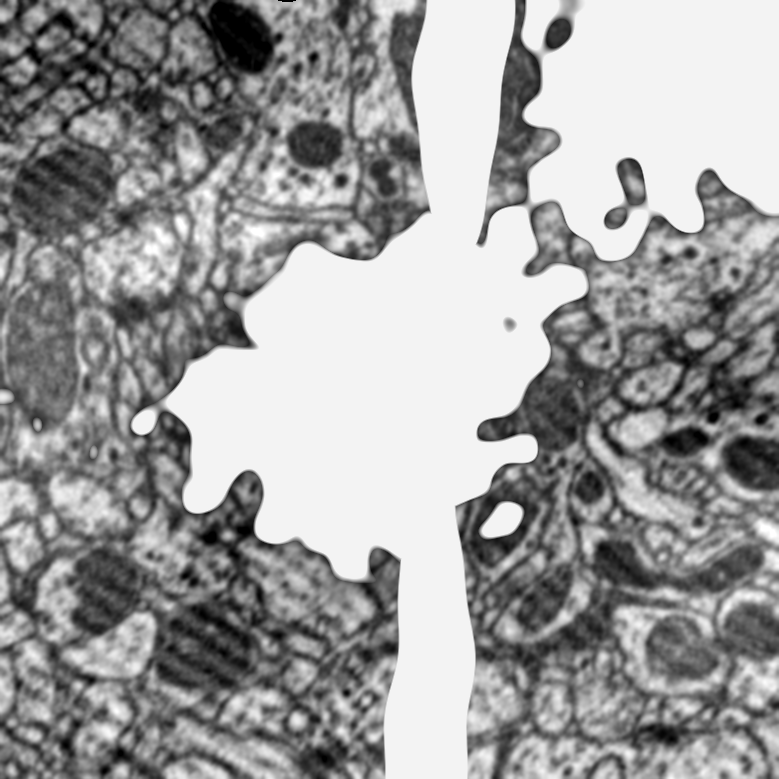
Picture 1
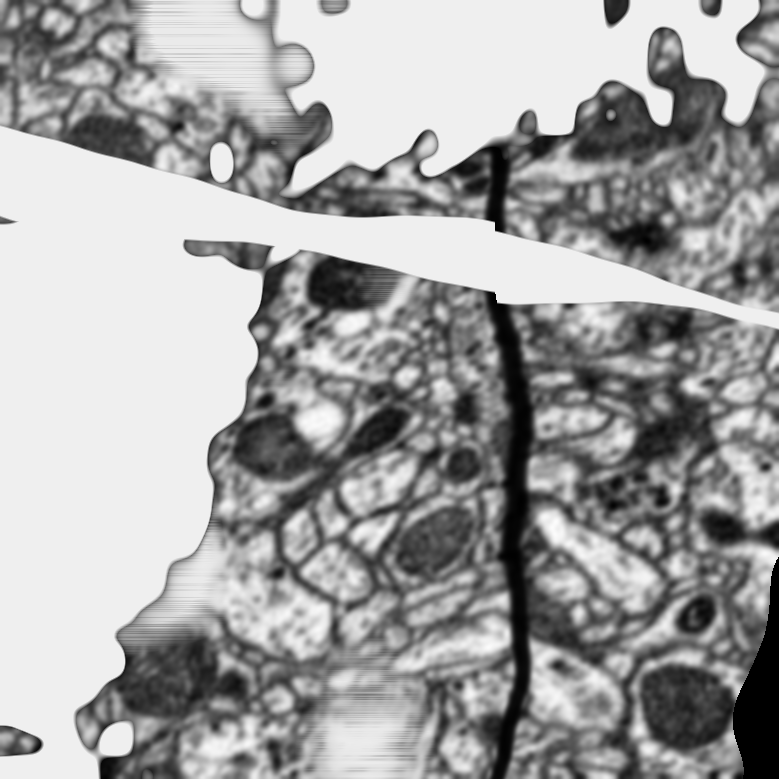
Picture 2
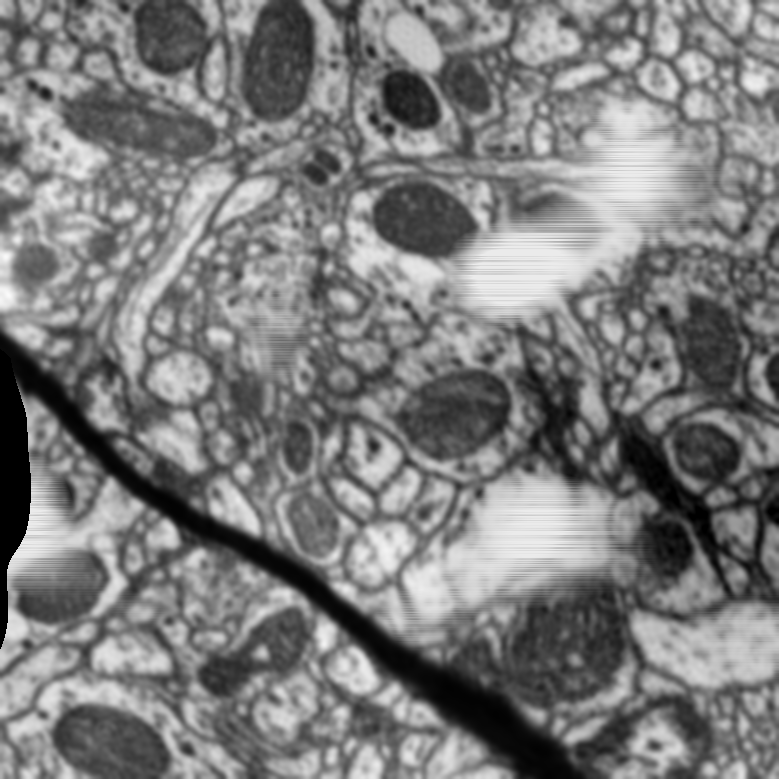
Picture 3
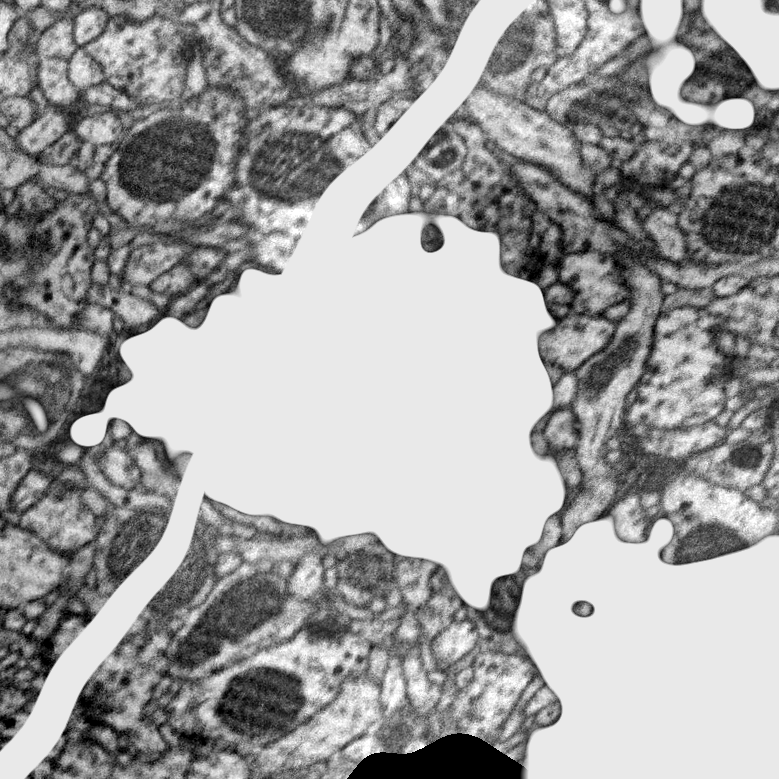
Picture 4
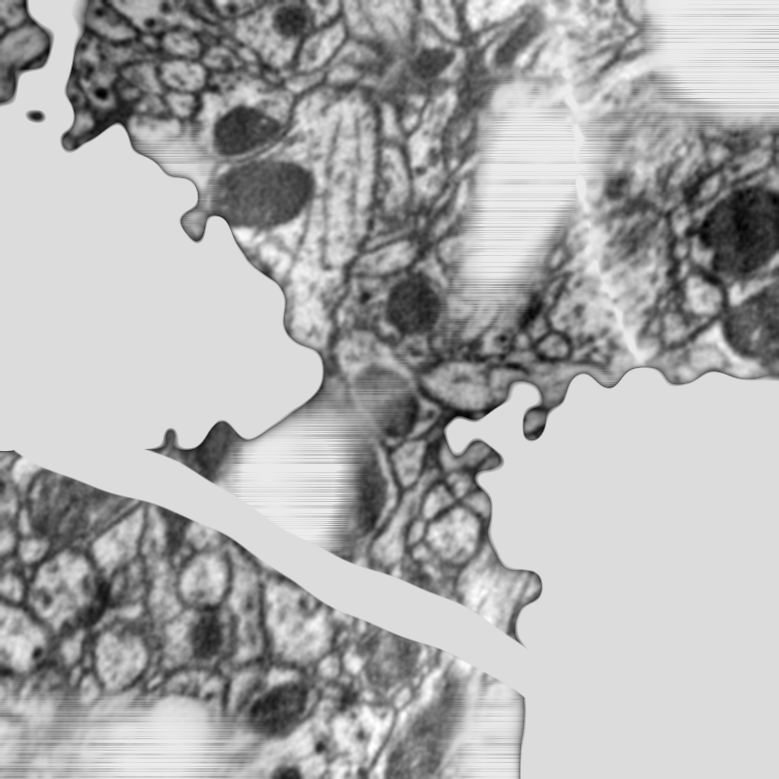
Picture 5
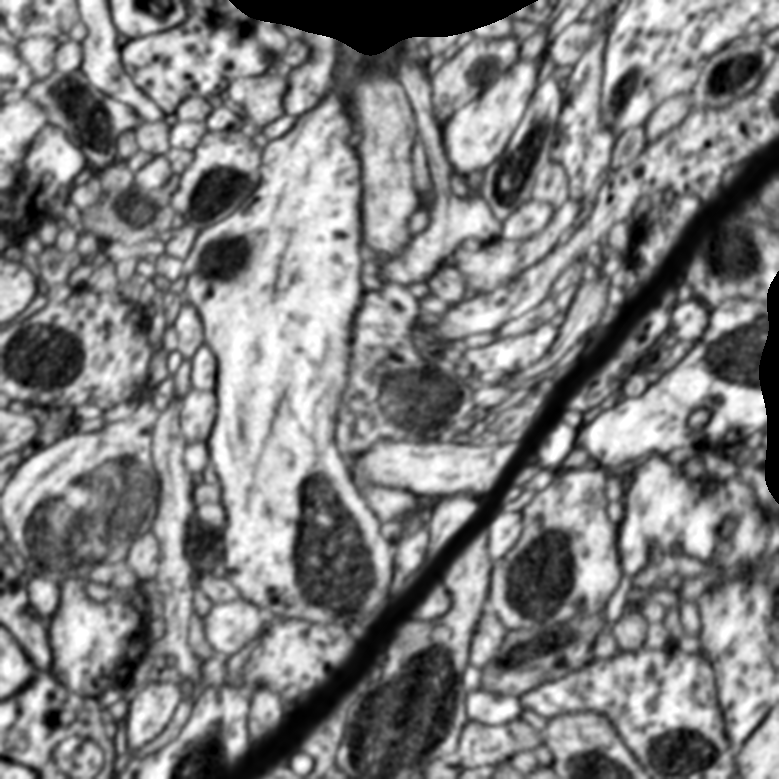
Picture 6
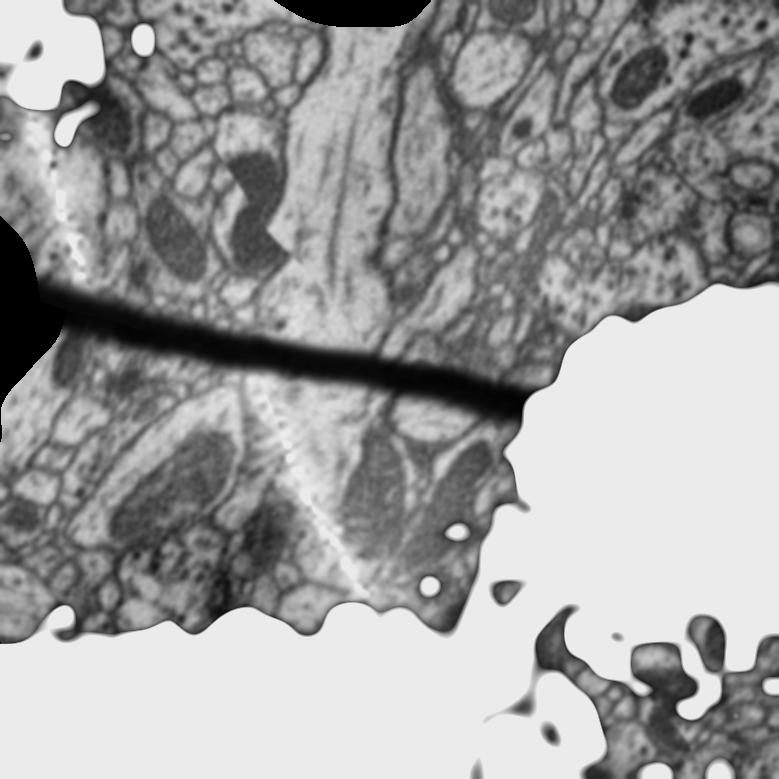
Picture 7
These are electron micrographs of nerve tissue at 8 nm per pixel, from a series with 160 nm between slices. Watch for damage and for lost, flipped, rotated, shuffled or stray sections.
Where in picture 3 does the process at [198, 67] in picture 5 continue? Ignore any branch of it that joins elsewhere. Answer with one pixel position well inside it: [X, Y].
[656, 78]

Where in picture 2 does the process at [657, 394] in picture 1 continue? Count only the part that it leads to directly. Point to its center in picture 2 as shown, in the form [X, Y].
[554, 421]

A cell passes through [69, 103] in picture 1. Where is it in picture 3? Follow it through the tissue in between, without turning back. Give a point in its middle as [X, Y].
[696, 67]

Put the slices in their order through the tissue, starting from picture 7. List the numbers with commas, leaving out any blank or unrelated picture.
7, 6, 5, 4, 3, 2, 1

